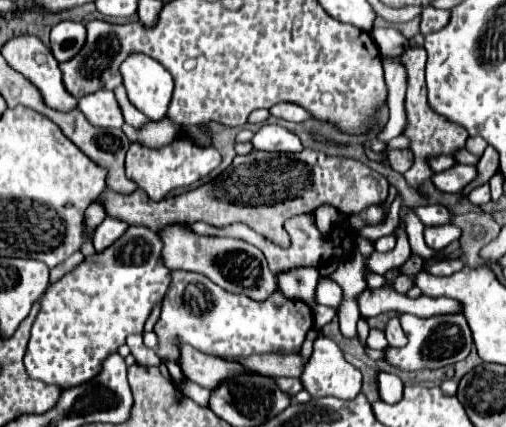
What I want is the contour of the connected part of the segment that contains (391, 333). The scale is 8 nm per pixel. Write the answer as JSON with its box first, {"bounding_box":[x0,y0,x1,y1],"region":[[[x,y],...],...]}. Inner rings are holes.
{"bounding_box":[385,318,407,346],"region":[[[391,318],[387,324],[385,324],[385,336],[387,336],[387,342],[389,346],[405,346],[407,344],[407,338],[401,330],[401,324],[399,324],[399,318]]]}

